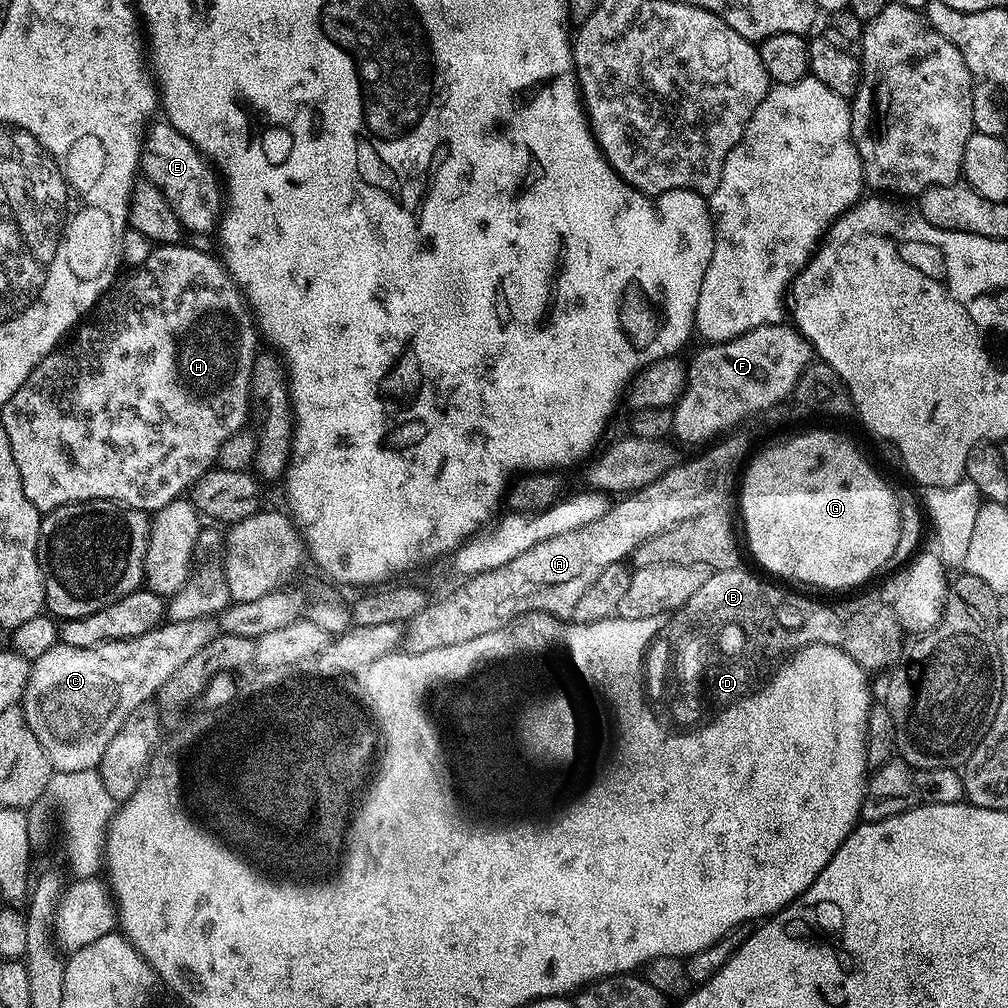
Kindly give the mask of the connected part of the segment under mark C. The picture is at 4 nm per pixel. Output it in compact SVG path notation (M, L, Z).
M211 616L190 618L190 622L164 622L159 628L150 630L138 638L129 640L108 640L97 648L75 648L56 643L42 658L31 661L32 673L26 682L22 707L34 738L42 742L49 764L57 772L99 769L102 754L110 746L110 738L126 722L126 718L136 708L147 705L156 693L189 658L194 658L202 646L206 646L218 634L218 624Z

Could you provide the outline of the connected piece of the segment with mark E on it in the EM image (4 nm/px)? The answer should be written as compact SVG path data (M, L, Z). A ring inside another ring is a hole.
M167 122L155 124L147 129L142 150L143 179L149 180L151 184L158 186L158 190L162 190L174 214L178 214L178 222L184 227L185 233L215 233L226 204L226 192L217 169L174 125Z

